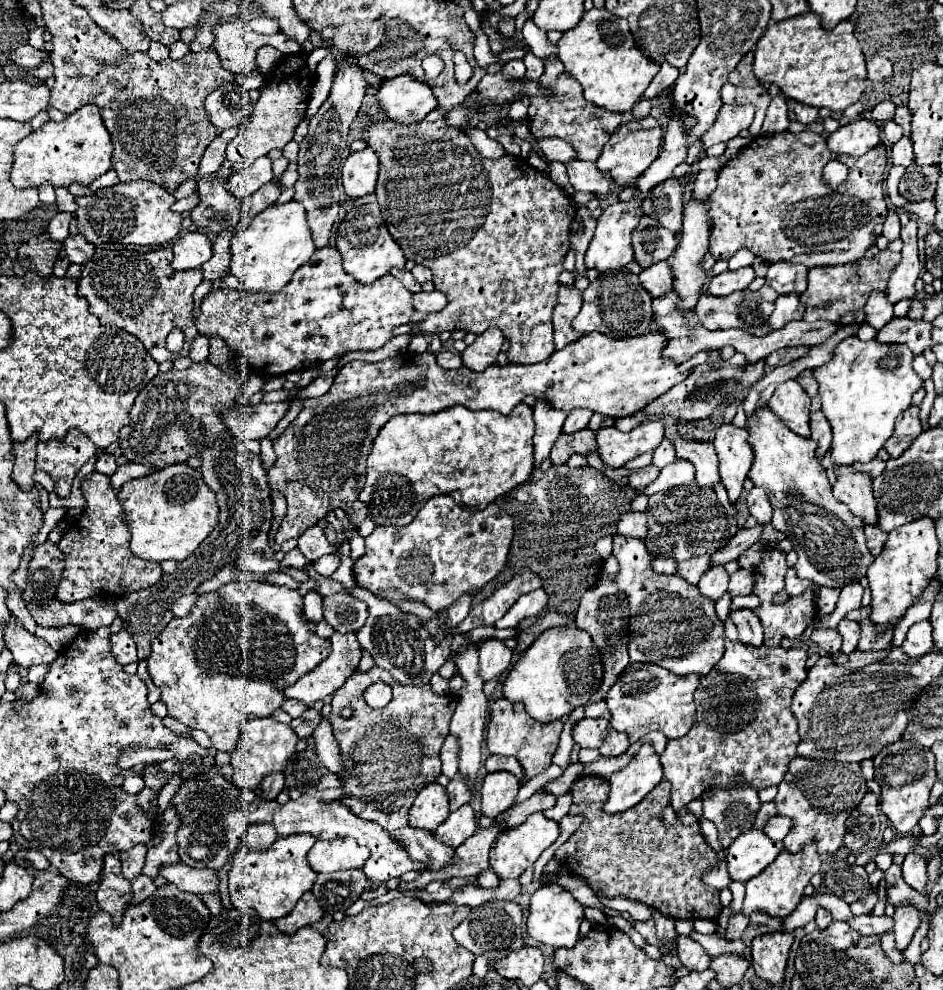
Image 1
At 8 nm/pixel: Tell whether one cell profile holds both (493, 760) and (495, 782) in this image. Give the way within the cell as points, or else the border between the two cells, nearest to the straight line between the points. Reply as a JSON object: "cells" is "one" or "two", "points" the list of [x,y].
{"cells":"two","points":[[488,773],[509,771],[510,773],[513,773],[520,781],[522,781]]}

